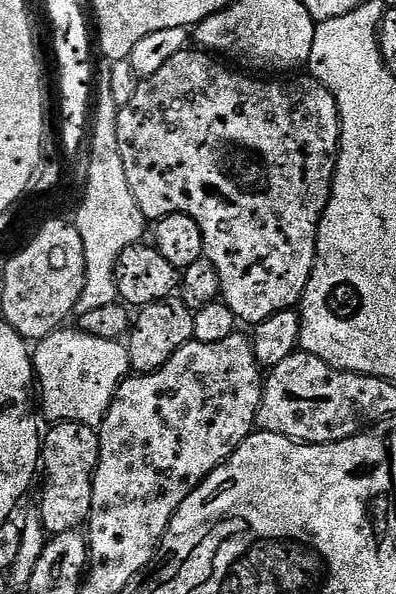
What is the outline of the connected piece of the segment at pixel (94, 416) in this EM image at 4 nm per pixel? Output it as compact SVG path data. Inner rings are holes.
M62 326L51 336L46 336L39 342L38 348L33 349L34 370L36 380L40 389L40 409L46 421L50 424L59 423L63 419L78 421L81 424L90 425L93 428L100 428L104 415L104 396L102 400L102 388L113 390L119 388L121 384L131 375L130 349L125 343L118 340L109 340L106 336L93 336L93 331L83 330L81 327L70 328ZM64 354L76 356L76 354L86 354L84 364L84 380L82 384L70 386L70 378L76 374L66 376L66 368L80 372L80 362L78 358L72 358L74 362L68 362ZM88 366L88 368L86 368ZM42 388L42 396L41 396Z

